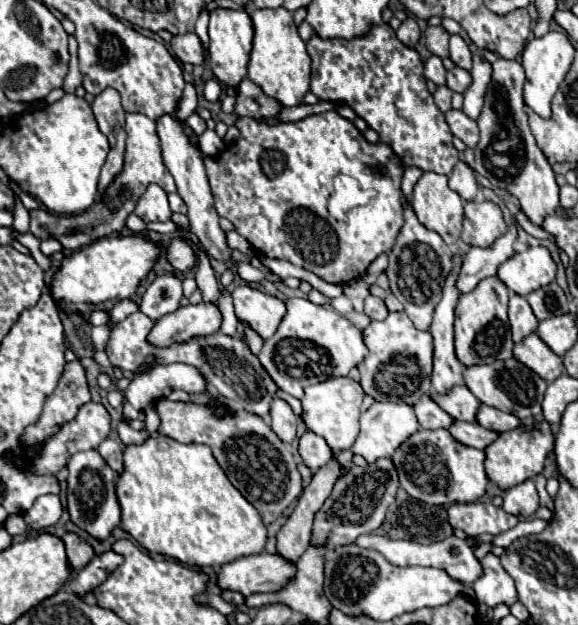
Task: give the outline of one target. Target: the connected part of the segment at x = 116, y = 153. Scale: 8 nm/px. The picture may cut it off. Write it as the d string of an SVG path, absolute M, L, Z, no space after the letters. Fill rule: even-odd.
M106 89L100 95L96 95L92 103L92 111L98 121L100 131L110 141L110 153L108 153L108 159L104 163L100 183L98 183L98 193L102 195L106 193L114 177L120 175L124 169L124 141L126 141L124 109L120 105L120 95L116 93L116 89Z

